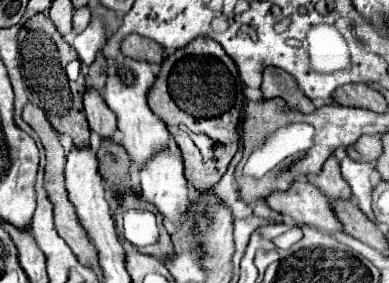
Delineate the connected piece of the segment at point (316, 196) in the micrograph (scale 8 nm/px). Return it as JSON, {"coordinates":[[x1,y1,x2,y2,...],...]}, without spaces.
{"coordinates":[[297,179,289,191,273,191,273,195,267,195,265,203,273,211,291,217,297,225,313,225,327,233,341,231,341,223,329,207,329,199,309,181]]}

